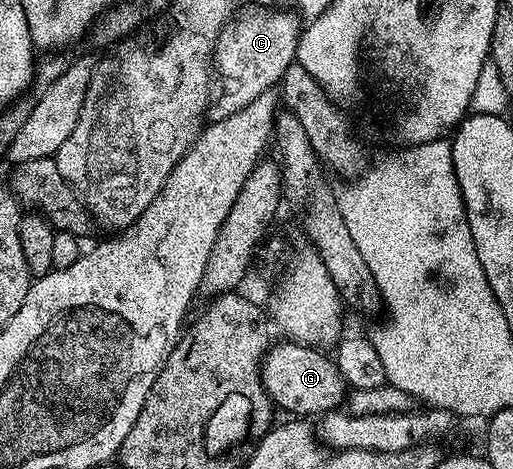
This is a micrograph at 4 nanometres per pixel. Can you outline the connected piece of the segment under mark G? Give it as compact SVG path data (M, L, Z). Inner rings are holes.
M293 340L275 341L260 365L262 386L275 407L287 410L290 416L321 416L339 409L345 403L348 387L338 370L338 363L321 349L304 346Z

